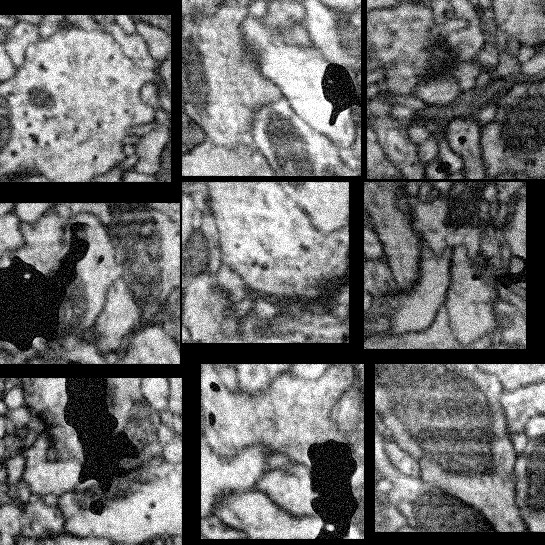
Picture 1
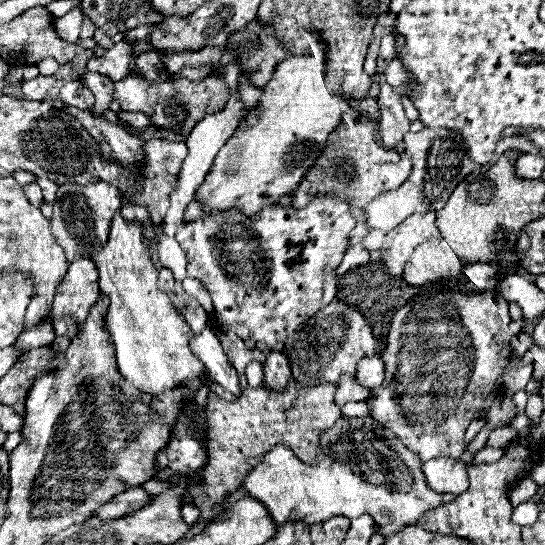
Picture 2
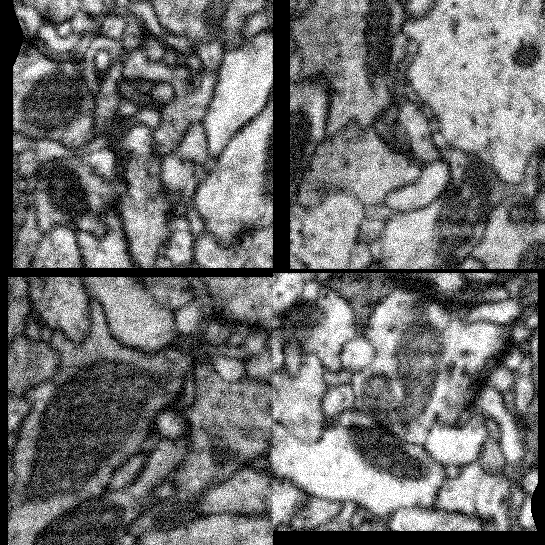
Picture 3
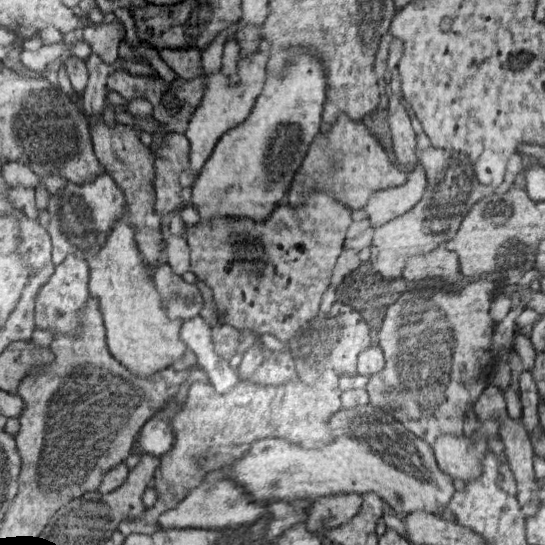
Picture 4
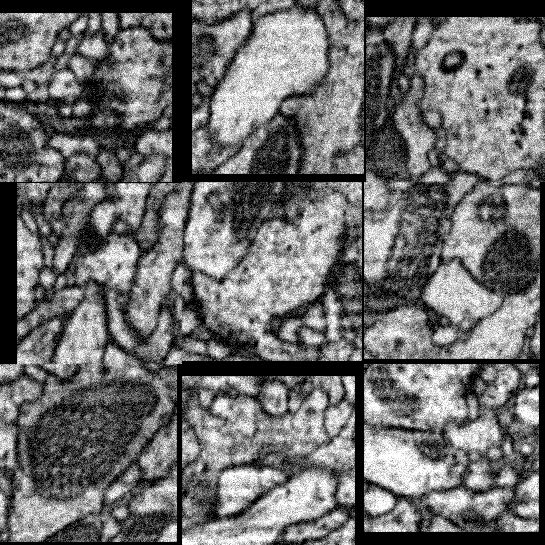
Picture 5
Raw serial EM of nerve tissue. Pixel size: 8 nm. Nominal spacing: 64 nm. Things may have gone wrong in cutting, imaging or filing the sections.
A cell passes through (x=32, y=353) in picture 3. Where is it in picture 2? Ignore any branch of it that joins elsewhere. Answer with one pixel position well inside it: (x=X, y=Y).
(x=14, y=387)

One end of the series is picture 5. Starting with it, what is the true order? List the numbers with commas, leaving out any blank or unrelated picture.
5, 1, 3, 4, 2

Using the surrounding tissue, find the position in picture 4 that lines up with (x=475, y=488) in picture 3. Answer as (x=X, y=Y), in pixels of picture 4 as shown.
(x=487, y=506)

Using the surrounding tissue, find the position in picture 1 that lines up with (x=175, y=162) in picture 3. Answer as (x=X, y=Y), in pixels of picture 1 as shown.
(x=392, y=170)

